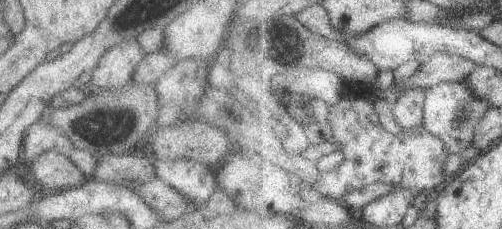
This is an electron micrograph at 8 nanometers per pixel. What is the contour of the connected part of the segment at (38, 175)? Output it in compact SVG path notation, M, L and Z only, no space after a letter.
M53 150L39 154L33 160L30 172L45 193L78 187L89 179L67 155Z

